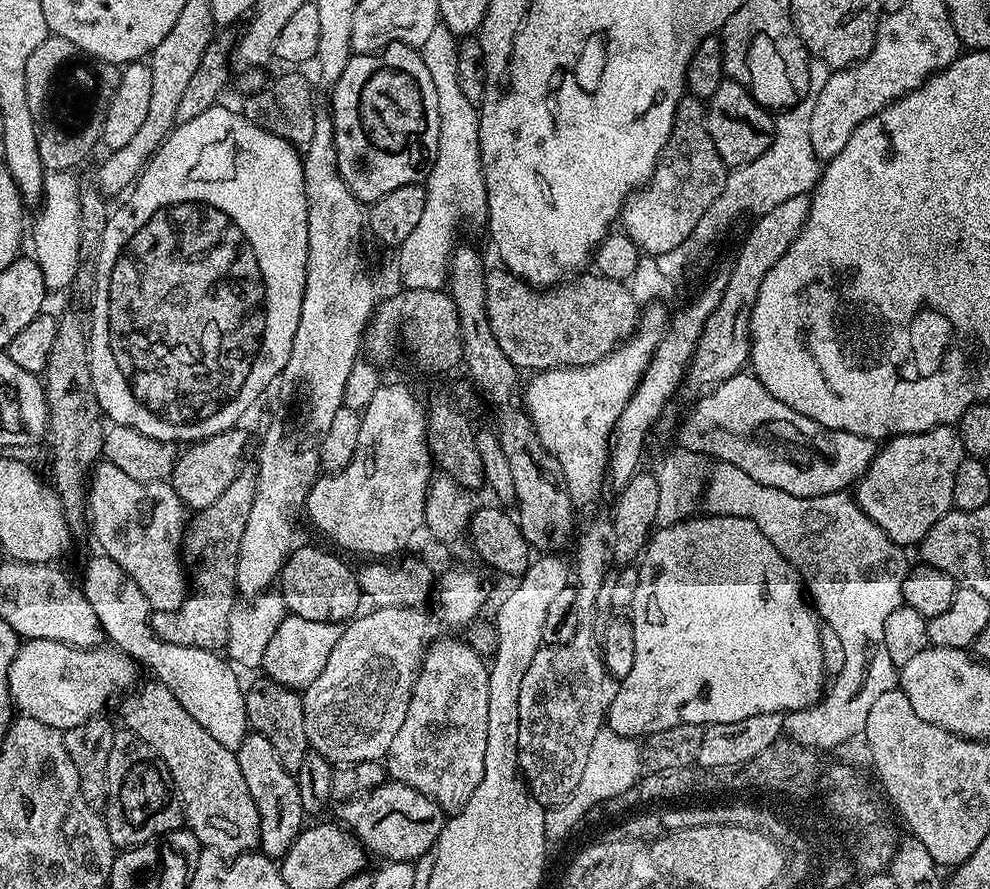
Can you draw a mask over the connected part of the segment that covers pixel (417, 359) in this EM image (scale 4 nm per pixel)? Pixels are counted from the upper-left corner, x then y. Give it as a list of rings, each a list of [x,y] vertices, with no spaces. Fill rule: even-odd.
[[[404,288],[397,296],[392,296],[389,300],[381,299],[376,309],[372,311],[372,317],[368,319],[362,348],[365,353],[369,352],[367,355],[376,362],[394,359],[396,351],[401,348],[402,351],[412,355],[412,360],[418,367],[425,368],[428,372],[448,372],[456,367],[459,369],[464,358],[464,343],[462,330],[458,324],[458,310],[454,306],[452,297],[447,291],[438,288],[434,290]]]

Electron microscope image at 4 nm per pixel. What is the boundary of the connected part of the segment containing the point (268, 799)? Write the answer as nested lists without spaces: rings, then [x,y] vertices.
[[[249,731],[239,748],[235,749],[235,754],[238,758],[238,766],[242,766],[242,778],[246,778],[250,798],[254,798],[254,802],[258,806],[260,815],[259,851],[266,856],[283,858],[306,824],[302,794],[298,794],[295,775],[288,772],[286,766],[282,766],[282,762],[278,762],[278,754],[274,750],[274,746],[270,746],[270,741],[262,738],[262,734],[257,732]]]

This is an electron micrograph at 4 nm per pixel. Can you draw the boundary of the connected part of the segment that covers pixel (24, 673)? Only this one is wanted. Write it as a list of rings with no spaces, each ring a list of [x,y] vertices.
[[[53,639],[27,640],[21,643],[14,662],[11,663],[7,676],[8,689],[13,707],[21,715],[36,718],[51,728],[64,732],[74,726],[82,726],[82,722],[92,716],[101,715],[108,699],[115,692],[127,693],[137,683],[136,666],[138,664],[135,659],[112,646],[74,648],[66,643],[54,642]]]

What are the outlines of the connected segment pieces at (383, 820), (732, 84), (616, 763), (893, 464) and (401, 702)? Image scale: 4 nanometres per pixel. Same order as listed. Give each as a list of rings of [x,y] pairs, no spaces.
[[[389,779],[382,786],[378,786],[374,791],[363,796],[355,796],[352,800],[345,800],[339,805],[339,823],[347,828],[365,849],[373,857],[381,856],[381,861],[406,860],[409,862],[419,861],[419,856],[424,856],[433,851],[436,846],[436,839],[442,834],[446,813],[426,794],[414,790],[414,786],[399,784],[397,780]]]
[[[727,78],[707,100],[704,117],[706,126],[710,130],[710,138],[714,138],[714,150],[718,150],[718,158],[722,158],[725,168],[729,170],[738,166],[746,166],[754,162],[754,158],[766,154],[776,129],[773,113],[763,108],[748,93],[746,86]]]
[[[604,726],[594,740],[587,759],[582,780],[570,795],[568,801],[556,807],[549,807],[544,814],[546,838],[549,842],[560,840],[575,824],[579,825],[592,807],[607,799],[617,798],[630,787],[634,787],[642,776],[641,745],[633,737],[623,736]]]
[[[946,424],[918,434],[891,437],[877,451],[864,477],[856,481],[854,499],[894,543],[919,545],[930,526],[953,511],[954,474],[964,459],[959,431]]]
[[[452,568],[441,580],[439,577],[438,596],[440,592],[440,605],[437,606],[436,612],[424,612],[428,610],[425,610],[423,607],[373,607],[371,609],[372,612],[366,613],[367,611],[365,611],[363,614],[357,615],[355,618],[347,621],[346,627],[341,631],[338,646],[334,646],[334,650],[330,650],[330,658],[326,658],[326,666],[322,666],[322,674],[318,674],[318,678],[314,678],[314,682],[310,682],[310,686],[303,689],[302,692],[304,697],[304,713],[306,714],[306,738],[308,739],[309,749],[322,754],[322,758],[326,758],[334,766],[349,764],[350,762],[366,762],[367,760],[383,761],[390,750],[390,742],[394,742],[394,738],[397,736],[403,720],[406,719],[406,710],[410,706],[410,694],[414,690],[414,682],[416,681],[416,675],[420,672],[420,664],[424,660],[424,655],[428,652],[428,645],[441,635],[440,624],[444,628],[467,629],[468,625],[473,623],[481,615],[480,607],[484,604],[483,588],[484,584],[480,581],[478,573],[471,572],[468,568]]]

